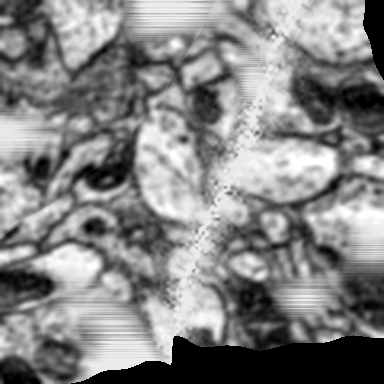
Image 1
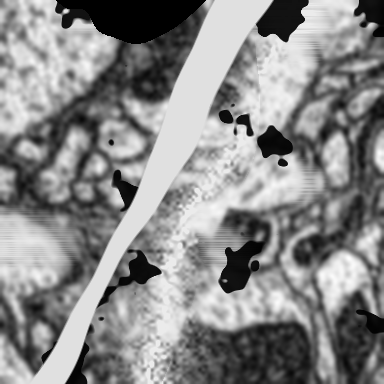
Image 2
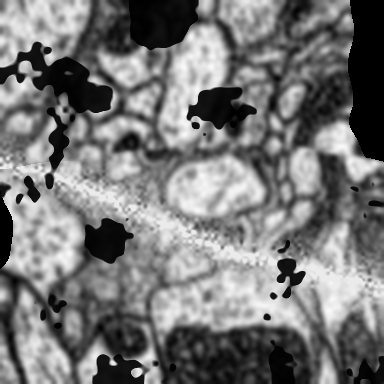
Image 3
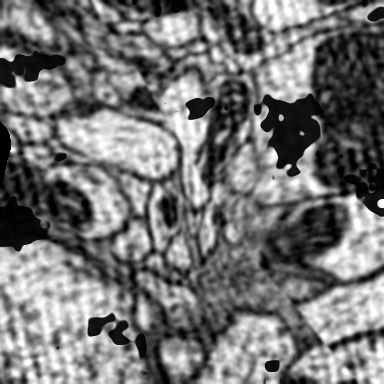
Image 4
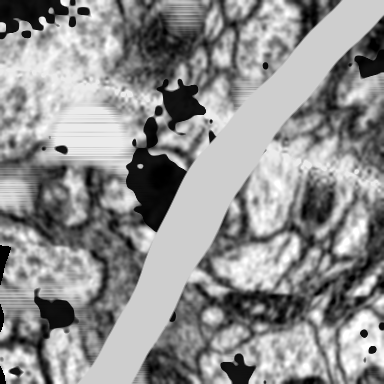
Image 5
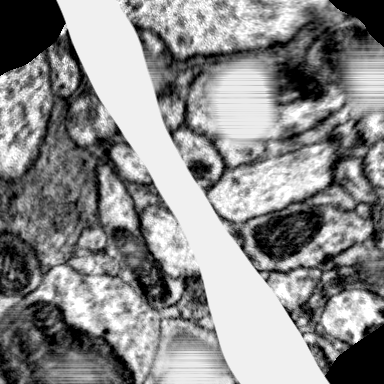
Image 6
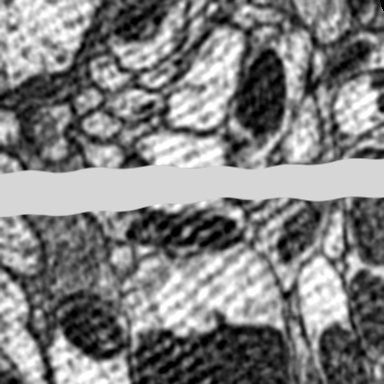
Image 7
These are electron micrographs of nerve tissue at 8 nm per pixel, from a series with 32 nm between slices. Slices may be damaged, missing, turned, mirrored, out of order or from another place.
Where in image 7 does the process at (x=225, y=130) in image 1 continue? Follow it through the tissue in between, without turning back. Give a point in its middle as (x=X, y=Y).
(x=133, y=104)

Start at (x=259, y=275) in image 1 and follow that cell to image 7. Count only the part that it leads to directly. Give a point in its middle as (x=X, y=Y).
(x=320, y=60)

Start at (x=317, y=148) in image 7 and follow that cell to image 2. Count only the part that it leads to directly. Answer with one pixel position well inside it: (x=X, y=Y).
(x=335, y=158)

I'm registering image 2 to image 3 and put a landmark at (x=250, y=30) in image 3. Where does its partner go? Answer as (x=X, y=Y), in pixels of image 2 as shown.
(x=336, y=46)

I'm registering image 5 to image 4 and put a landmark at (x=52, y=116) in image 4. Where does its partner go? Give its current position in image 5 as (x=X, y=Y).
(x=235, y=66)

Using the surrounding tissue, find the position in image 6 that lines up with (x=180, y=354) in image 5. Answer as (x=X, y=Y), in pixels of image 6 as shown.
(x=40, y=258)

